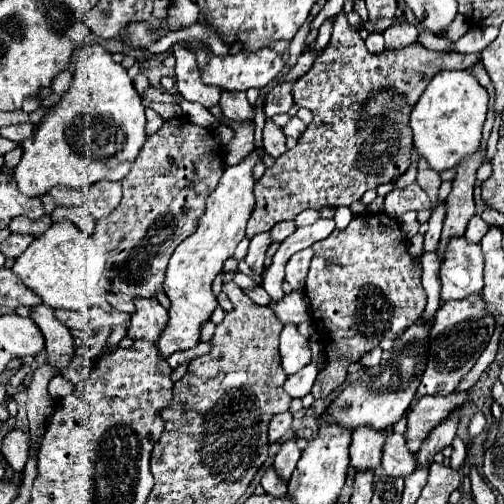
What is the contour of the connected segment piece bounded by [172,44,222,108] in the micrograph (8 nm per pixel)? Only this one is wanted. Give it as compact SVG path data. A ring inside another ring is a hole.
M182 44L172 46L174 56L176 56L176 84L178 92L190 100L198 102L204 108L216 106L220 100L218 86L206 85L200 80L200 66L196 62L196 56L190 54L190 50L182 50Z

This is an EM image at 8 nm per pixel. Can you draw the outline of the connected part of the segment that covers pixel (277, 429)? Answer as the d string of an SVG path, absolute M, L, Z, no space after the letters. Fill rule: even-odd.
M290 412L276 414L276 416L270 420L270 442L280 440L280 438L286 434L286 430L290 428L290 422L292 422L292 414L290 414Z

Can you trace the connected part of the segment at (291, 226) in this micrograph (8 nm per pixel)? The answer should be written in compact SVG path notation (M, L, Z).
M286 220L286 222L280 222L278 226L274 226L274 228L270 230L270 236L272 236L274 242L282 242L282 240L286 240L294 230L296 230L294 220Z

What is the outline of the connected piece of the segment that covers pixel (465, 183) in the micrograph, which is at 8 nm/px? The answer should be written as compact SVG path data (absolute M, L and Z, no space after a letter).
M476 152L470 158L464 158L456 166L456 178L452 180L452 192L446 198L446 220L444 220L442 240L438 248L440 258L442 258L442 250L446 248L446 242L452 236L462 236L468 220L474 216L474 182L476 182L476 172L484 160L486 156L480 156Z

